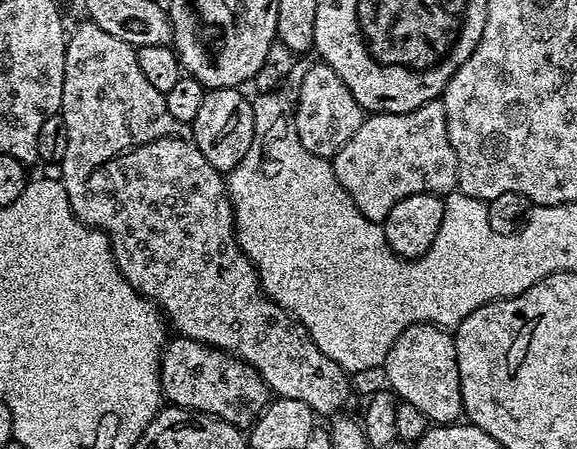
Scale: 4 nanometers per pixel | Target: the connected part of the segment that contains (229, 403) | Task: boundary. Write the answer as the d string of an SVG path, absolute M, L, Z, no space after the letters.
M181 336L167 341L166 349L162 351L162 392L165 401L171 406L213 415L239 428L253 426L272 398L270 391L266 389L266 381L247 362L241 362L233 354L226 354L215 346L205 346L203 342Z

